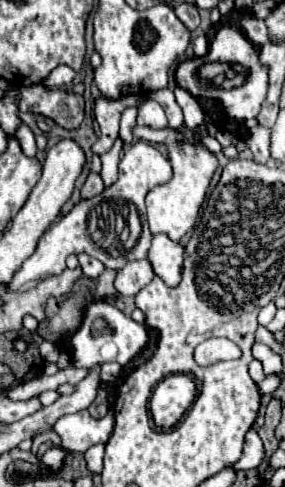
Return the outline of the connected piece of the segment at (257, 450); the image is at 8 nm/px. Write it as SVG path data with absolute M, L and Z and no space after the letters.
M256 434L256 444L244 444L244 452L242 458L238 462L234 462L234 470L238 468L258 468L260 460L264 458L264 444L260 440L260 436Z

